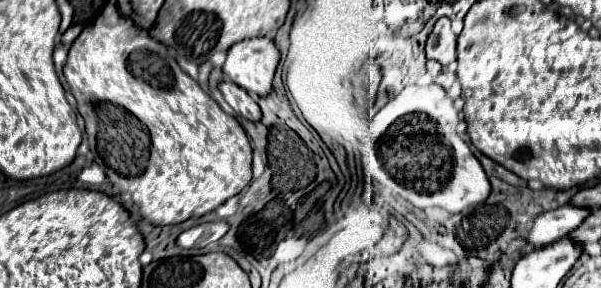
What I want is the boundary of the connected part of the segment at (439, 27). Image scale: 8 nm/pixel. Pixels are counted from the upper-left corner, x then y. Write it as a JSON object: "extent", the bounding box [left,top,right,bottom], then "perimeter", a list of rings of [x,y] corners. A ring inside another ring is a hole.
{"extent":[426,17,456,65],"perimeter":[[[442,17],[436,21],[426,41],[426,57],[442,65],[456,61],[456,33],[450,29],[450,19]]]}

